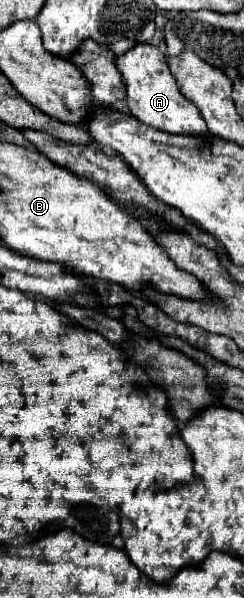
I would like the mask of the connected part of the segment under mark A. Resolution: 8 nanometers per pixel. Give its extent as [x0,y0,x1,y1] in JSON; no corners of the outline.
[115,44,209,134]

